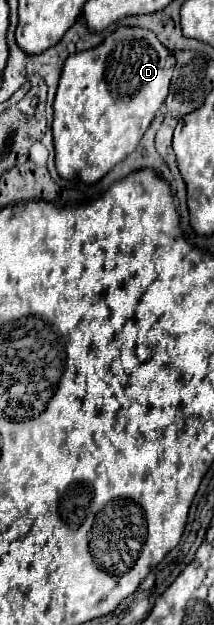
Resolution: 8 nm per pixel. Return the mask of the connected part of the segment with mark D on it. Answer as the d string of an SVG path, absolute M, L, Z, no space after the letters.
M119 28L101 46L65 60L55 96L55 164L61 178L99 182L117 162L137 148L157 110L163 106L175 56L145 28Z

